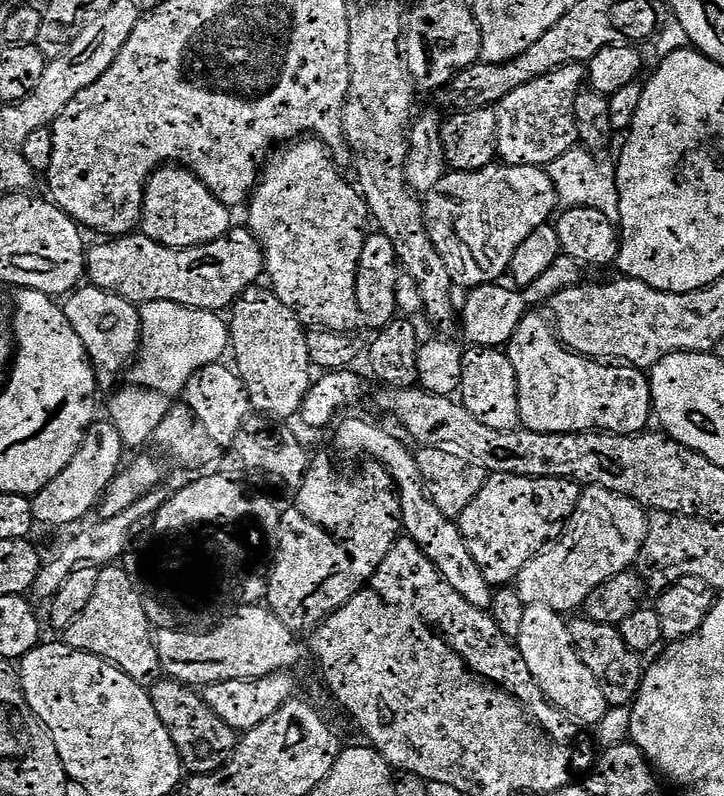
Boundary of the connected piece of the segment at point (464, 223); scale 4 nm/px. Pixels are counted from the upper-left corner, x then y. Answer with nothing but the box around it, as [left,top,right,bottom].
[423,162,562,234]

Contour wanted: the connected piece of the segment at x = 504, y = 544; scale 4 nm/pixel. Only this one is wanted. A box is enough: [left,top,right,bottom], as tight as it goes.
[456,473,581,588]

